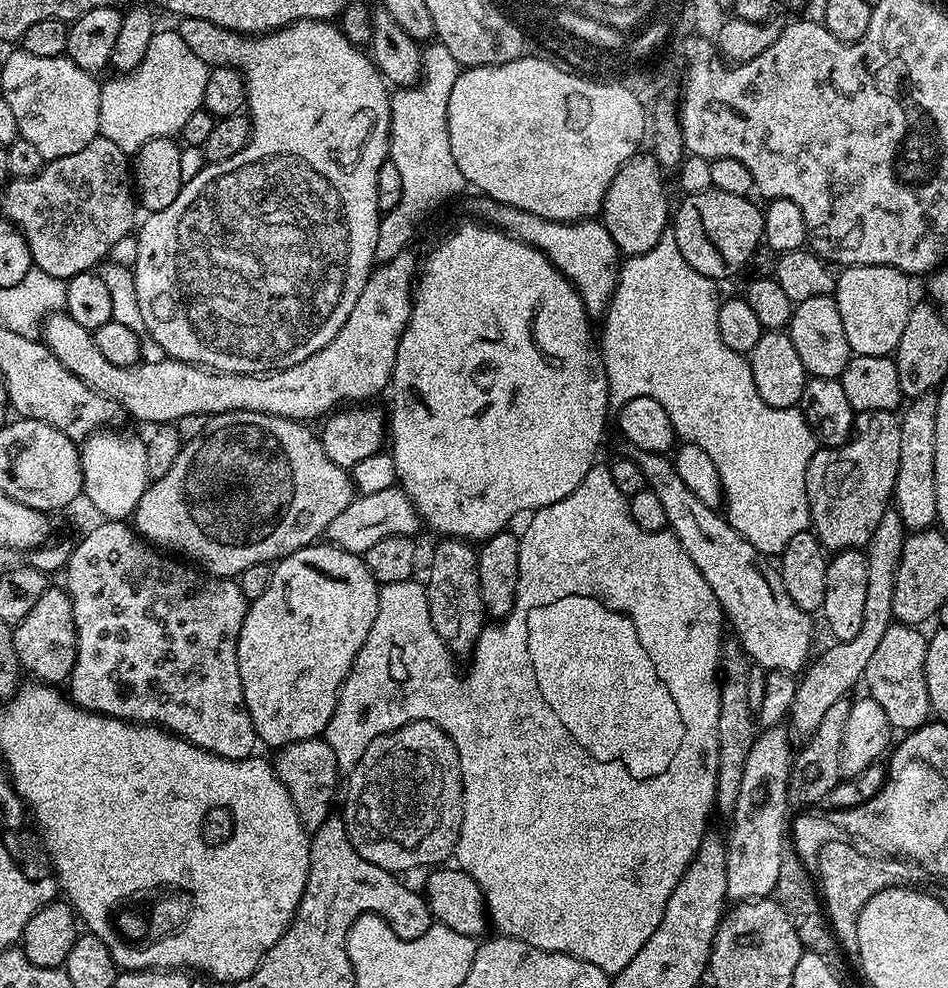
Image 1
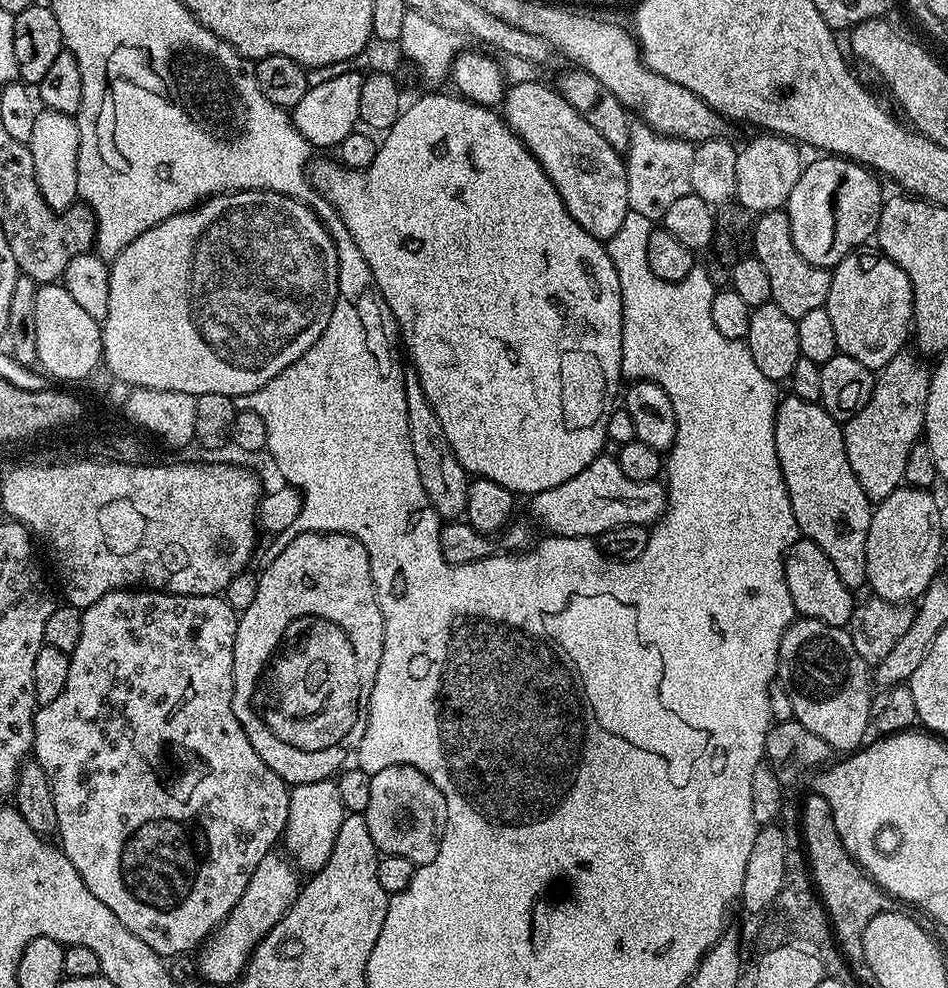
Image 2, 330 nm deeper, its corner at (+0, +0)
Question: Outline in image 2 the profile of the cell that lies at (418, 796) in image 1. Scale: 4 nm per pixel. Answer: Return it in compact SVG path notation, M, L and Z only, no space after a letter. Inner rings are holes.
M405 764L386 766L386 770L371 773L371 777L370 802L362 815L366 818L370 838L374 838L377 853L406 858L414 866L434 862L438 846L442 846L442 834L446 830L446 798L442 798L442 790L438 790L438 786L434 786L434 782L430 782L422 770Z

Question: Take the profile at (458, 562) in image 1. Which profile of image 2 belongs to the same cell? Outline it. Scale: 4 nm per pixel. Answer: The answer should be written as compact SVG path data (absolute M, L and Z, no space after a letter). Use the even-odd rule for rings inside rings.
M405 371L404 389L406 390L410 442L414 450L414 462L418 462L418 474L422 478L422 486L434 510L440 515L441 521L451 522L464 516L464 507L468 501L470 473L458 462L454 450L449 446L442 430L442 422L438 422L438 414L434 414L422 390L422 382L416 376L415 371Z

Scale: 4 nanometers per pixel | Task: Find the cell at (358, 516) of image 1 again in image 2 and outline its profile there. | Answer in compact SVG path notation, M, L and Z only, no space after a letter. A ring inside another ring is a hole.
M601 454L582 470L582 474L574 474L570 482L562 482L562 486L554 486L550 490L542 490L531 497L532 516L545 528L545 533L554 536L586 536L598 538L602 533L622 526L652 526L659 521L668 507L668 493L663 483L634 482L634 478L626 478L622 474L622 466L618 466L615 455Z

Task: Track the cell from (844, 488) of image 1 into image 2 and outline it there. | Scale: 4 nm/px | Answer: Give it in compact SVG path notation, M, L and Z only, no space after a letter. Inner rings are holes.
M908 351L894 354L888 365L879 369L870 402L866 402L854 418L842 424L850 470L854 470L858 486L866 490L868 499L873 502L884 500L904 484L906 458L910 458L910 450L921 439L924 430L930 372L927 367L924 369L915 351Z

